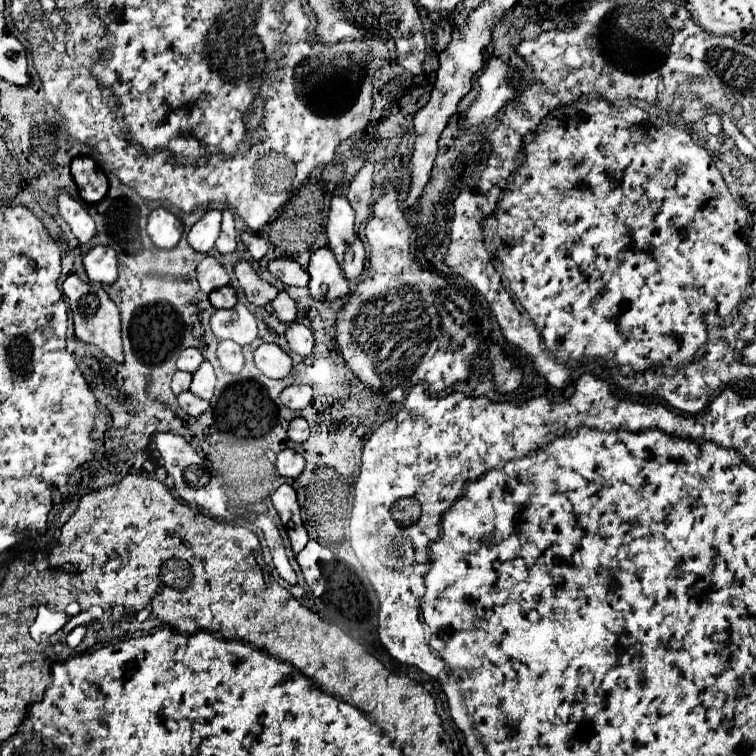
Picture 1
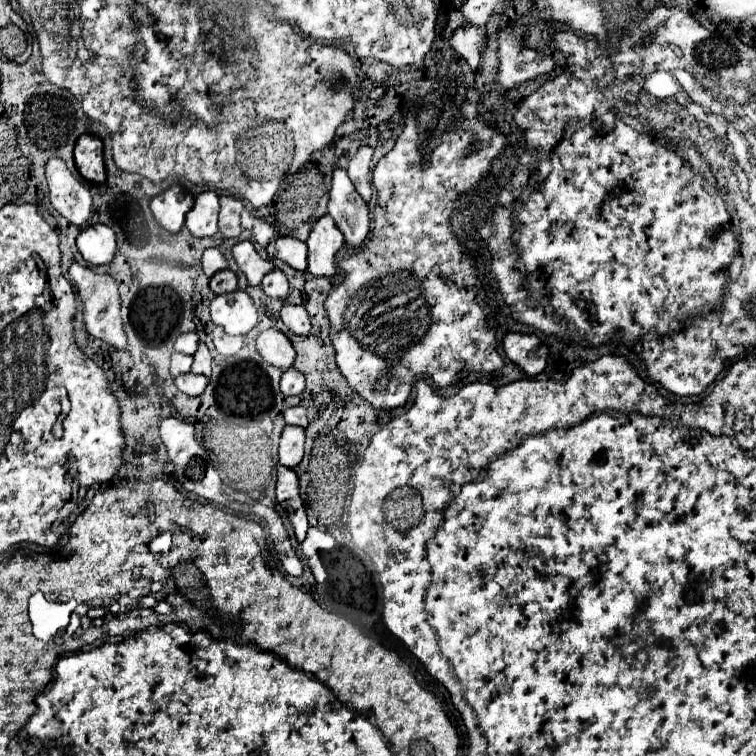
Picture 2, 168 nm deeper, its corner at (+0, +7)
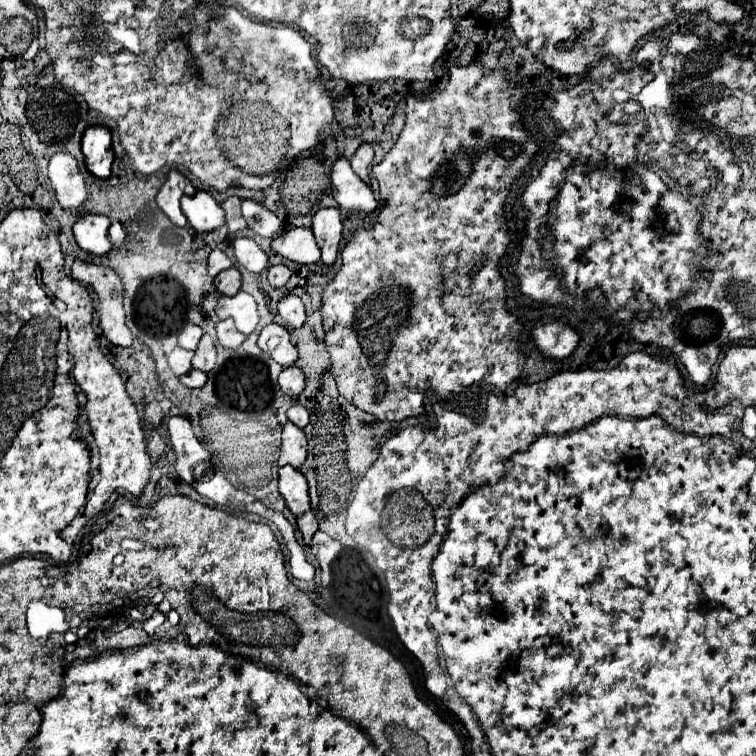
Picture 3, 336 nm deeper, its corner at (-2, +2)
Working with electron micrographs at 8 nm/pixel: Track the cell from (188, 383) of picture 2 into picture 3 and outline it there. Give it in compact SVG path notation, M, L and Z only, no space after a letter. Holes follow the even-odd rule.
M193 368L191 372L187 372L187 374L181 376L181 382L185 386L189 386L189 388L201 388L207 382L207 374L201 372L201 370L197 370L197 368Z

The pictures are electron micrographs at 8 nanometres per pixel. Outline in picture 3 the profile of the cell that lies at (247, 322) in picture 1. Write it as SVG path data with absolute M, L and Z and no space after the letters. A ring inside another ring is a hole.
M243 290L235 296L221 296L215 312L221 320L233 318L237 330L243 334L251 334L259 322L255 298Z

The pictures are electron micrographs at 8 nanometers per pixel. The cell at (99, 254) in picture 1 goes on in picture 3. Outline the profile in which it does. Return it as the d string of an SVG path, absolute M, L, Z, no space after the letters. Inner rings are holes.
M81 214L77 216L75 224L73 224L73 234L77 244L97 256L103 256L111 250L111 242L109 242L109 218L103 214Z

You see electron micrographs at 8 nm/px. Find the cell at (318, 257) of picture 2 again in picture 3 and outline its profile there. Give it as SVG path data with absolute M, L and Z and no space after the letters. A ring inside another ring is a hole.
M321 208L313 216L313 234L321 248L321 262L333 264L343 238L341 214L337 208Z

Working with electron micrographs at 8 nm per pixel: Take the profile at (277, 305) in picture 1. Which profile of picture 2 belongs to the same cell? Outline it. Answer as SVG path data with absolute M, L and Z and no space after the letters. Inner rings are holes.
M279 269L271 271L269 275L265 275L265 279L263 279L261 285L263 285L265 295L271 297L271 299L287 299L287 295L289 295L287 277L285 277L285 273L279 271Z

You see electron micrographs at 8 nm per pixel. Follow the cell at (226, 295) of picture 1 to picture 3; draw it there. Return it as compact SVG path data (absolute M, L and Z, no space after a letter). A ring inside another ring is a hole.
M229 268L227 272L221 272L215 278L215 288L225 296L237 294L241 290L241 274L239 274L239 270L237 268Z

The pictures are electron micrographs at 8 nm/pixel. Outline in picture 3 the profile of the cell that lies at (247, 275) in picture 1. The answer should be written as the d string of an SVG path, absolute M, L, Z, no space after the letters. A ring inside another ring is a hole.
M237 238L235 240L235 258L247 270L259 274L263 268L269 266L269 256L257 246L253 238Z

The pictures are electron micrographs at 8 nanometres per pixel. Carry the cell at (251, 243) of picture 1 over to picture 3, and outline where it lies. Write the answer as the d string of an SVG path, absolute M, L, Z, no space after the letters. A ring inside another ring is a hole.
M243 200L243 216L247 220L247 226L259 236L275 238L283 230L283 222L271 210L267 210L261 202Z

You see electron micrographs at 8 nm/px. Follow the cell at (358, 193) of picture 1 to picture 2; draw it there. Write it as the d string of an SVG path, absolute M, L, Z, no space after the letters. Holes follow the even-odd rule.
M361 147L357 155L349 161L347 175L353 181L357 193L367 201L371 199L371 179L369 179L369 161L371 161L373 149L371 147Z

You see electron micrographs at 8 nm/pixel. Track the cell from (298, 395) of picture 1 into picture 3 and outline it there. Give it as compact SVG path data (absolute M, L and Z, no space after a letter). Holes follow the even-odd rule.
M287 366L279 374L279 386L289 396L299 396L305 390L305 374L297 366Z

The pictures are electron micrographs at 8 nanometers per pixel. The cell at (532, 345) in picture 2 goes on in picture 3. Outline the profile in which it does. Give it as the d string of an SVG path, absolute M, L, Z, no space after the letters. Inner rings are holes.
M549 322L533 330L533 340L547 358L567 358L577 348L581 336L565 322Z

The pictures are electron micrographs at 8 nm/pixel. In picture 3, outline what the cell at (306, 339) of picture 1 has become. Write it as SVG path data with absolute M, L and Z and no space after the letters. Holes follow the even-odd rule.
M287 292L279 300L277 308L279 308L279 314L285 320L285 324L289 324L291 328L301 328L303 326L303 322L305 322L305 308L303 308L303 302L301 302L299 296Z

